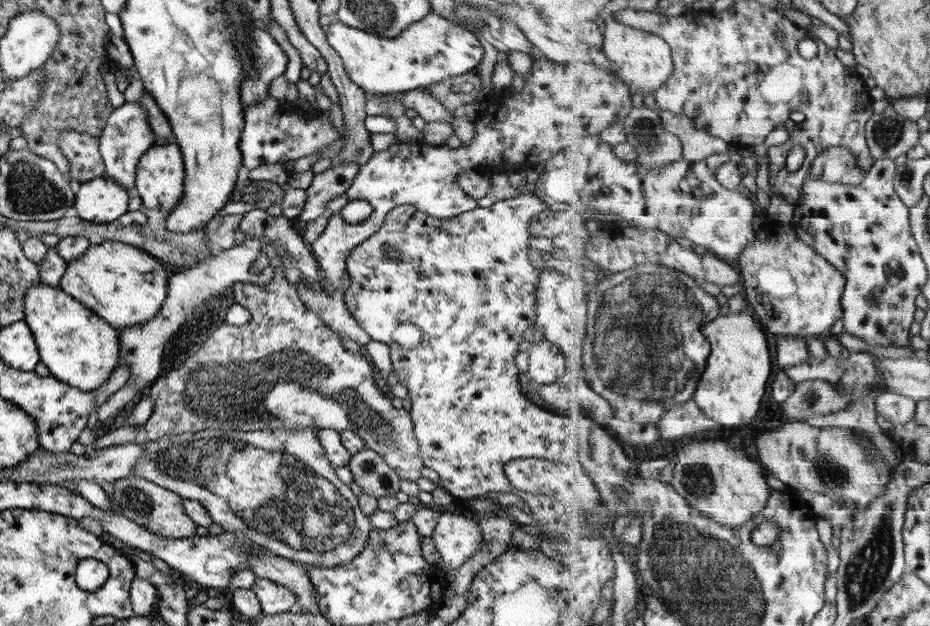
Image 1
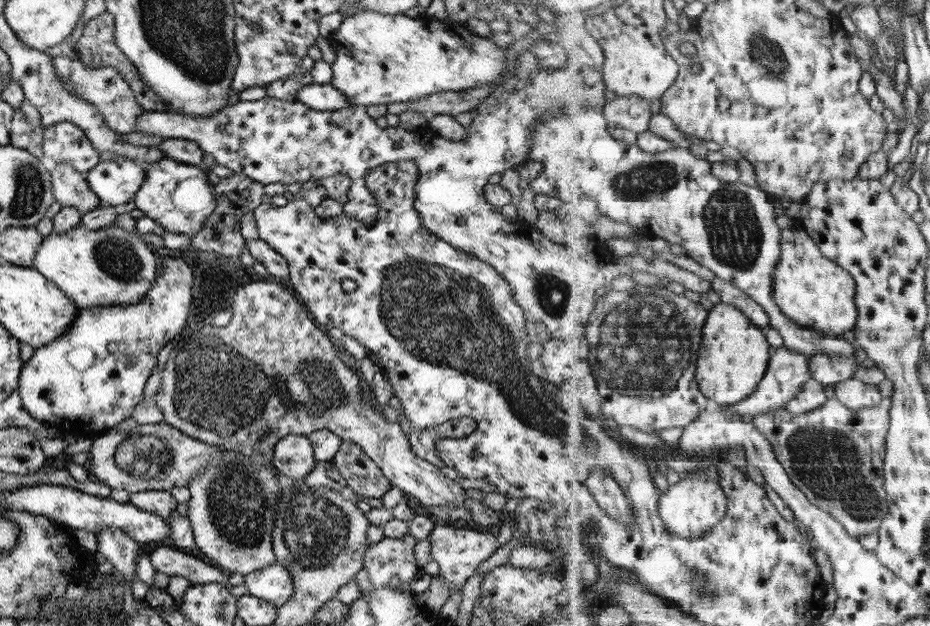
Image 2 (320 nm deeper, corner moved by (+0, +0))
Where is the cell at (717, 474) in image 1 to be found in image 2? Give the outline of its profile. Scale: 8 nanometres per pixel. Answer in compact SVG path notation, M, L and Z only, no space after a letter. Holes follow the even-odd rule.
M685 476L661 493L659 506L660 517L669 532L681 538L701 538L724 520L728 498L718 481Z

